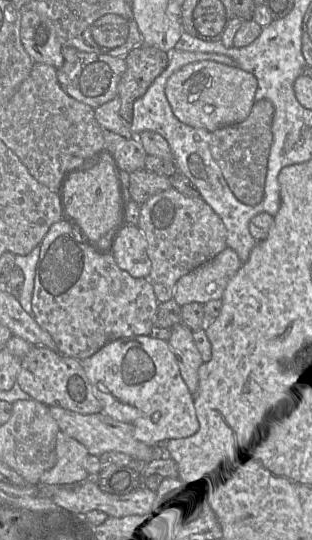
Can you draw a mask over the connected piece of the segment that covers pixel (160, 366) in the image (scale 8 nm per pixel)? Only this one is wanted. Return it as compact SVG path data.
M150 335L119 338L106 343L91 357L81 361L84 372L92 386L94 395L102 405L102 413L112 419L131 424L134 437L154 447L170 439L186 438L199 429L193 395L185 384L175 355L167 341Z

